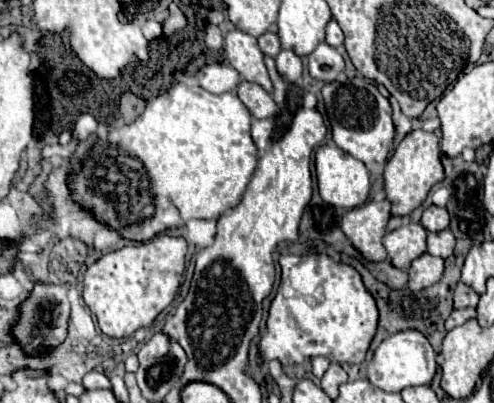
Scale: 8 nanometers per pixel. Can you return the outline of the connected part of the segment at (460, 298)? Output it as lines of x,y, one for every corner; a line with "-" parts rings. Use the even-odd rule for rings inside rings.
458,283
454,291
454,309
466,309
478,305
478,293
474,293
468,285

